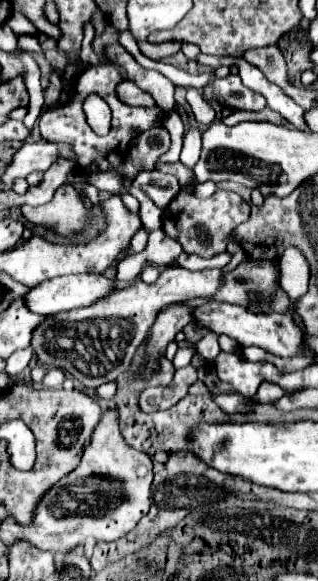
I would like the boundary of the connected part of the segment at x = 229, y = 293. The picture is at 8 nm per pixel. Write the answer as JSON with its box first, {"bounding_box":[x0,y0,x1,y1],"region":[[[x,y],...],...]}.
{"bounding_box":[31,260,277,390],"region":[[[243,260],[231,274],[225,276],[225,286],[219,290],[217,284],[221,278],[221,270],[191,272],[179,266],[169,266],[153,284],[135,280],[131,282],[131,286],[115,292],[111,300],[99,300],[99,304],[91,304],[87,308],[75,308],[49,316],[35,330],[31,346],[35,348],[35,354],[39,356],[39,360],[43,360],[45,366],[61,368],[63,372],[73,374],[77,380],[81,380],[83,386],[89,378],[93,380],[95,390],[105,382],[113,382],[129,368],[139,344],[149,334],[149,328],[163,306],[177,300],[195,300],[197,296],[243,306],[243,292],[251,292],[251,288],[271,288],[277,276],[277,264],[251,264],[251,260]]]}

